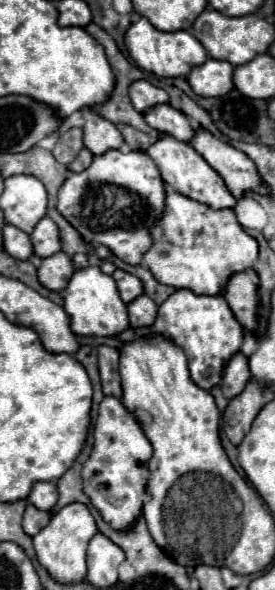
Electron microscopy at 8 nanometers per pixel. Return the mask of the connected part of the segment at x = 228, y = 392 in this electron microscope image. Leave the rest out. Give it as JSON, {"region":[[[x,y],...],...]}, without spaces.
{"region":[[[238,352],[228,362],[228,366],[224,368],[224,378],[222,378],[222,392],[224,392],[224,396],[228,400],[236,398],[244,390],[244,386],[246,386],[246,382],[250,378],[252,378],[252,374],[250,374],[250,368],[248,368],[248,358]]]}

